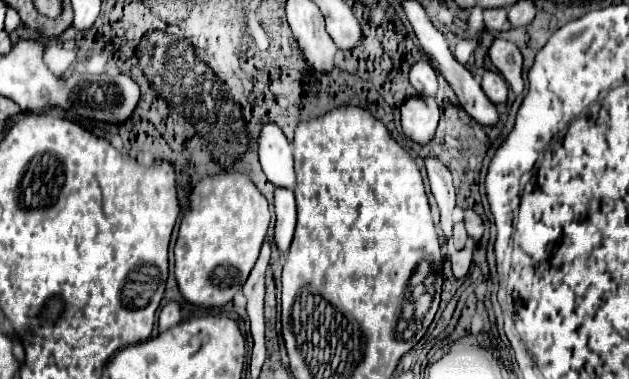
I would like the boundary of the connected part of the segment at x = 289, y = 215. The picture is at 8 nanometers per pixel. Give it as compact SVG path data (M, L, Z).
M290 188L274 190L274 210L276 210L276 246L282 254L286 254L296 226L296 202L294 192L290 192Z

